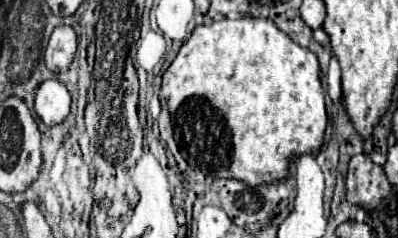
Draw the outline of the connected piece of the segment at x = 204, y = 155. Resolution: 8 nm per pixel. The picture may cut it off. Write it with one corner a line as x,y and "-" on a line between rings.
241,17
241,19
235,19
235,21
221,19
221,21
213,21
211,25
195,27
193,35
181,45
177,57
167,67
167,71
163,73
161,93
163,93
165,103
169,107
171,123
173,123
173,131
175,131
175,141
179,145
183,159
197,173
203,173
203,175
229,177
229,179
243,181
251,187
263,185
263,183
273,183
273,181
281,181
289,175
289,163
293,159
307,155
307,153
317,155
321,145
323,145
323,135
325,135
325,127
327,127
327,111
325,111
325,89
321,85
319,61
317,61
315,53
311,53
309,49
303,49
301,45
291,41
291,37
285,35
281,29
277,29
275,23
269,21
269,19
253,19
253,17

